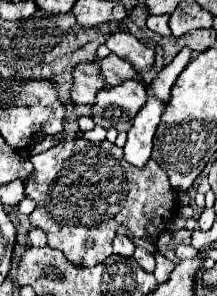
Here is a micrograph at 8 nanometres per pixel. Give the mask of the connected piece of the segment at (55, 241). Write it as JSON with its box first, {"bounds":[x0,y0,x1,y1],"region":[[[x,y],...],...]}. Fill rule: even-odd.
{"bounds":[26,138,176,266],"region":[[[86,138],[62,140],[48,152],[32,156],[30,162],[34,164],[34,174],[26,184],[26,196],[36,202],[36,210],[30,214],[30,222],[46,232],[48,246],[62,250],[64,256],[74,264],[96,266],[104,262],[112,254],[112,240],[120,224],[124,224],[136,238],[148,238],[148,222],[154,222],[160,230],[164,230],[170,218],[176,214],[176,192],[168,182],[168,174],[154,160],[148,160],[144,168],[136,168],[124,162],[122,148],[108,140],[96,144],[88,142]],[[86,238],[94,238],[92,248],[86,248]]]}

